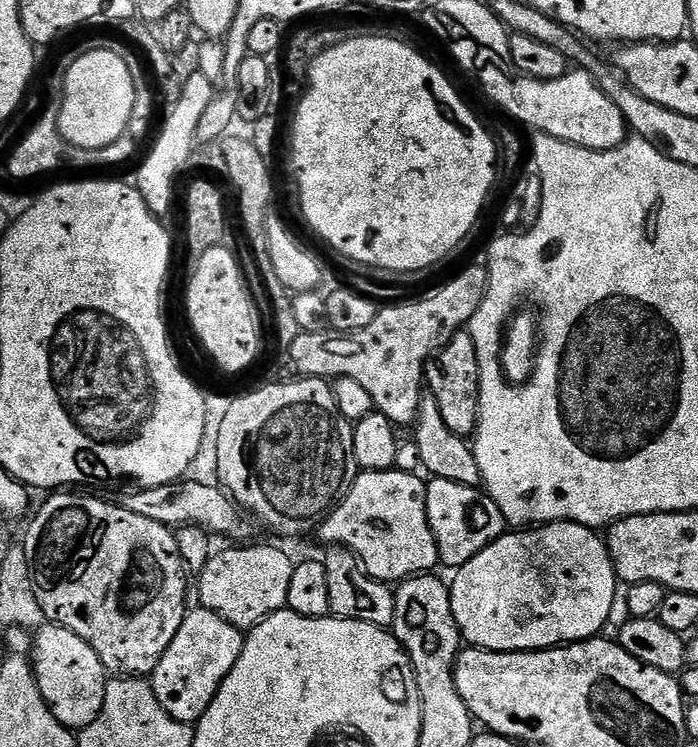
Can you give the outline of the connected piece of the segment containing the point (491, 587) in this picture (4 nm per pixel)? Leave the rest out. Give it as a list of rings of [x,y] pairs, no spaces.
[[[569,520],[509,531],[470,558],[455,576],[450,591],[461,637],[469,645],[486,648],[489,652],[539,652],[591,640],[603,633],[600,631],[607,626],[612,607],[618,604],[618,579],[605,537],[595,528]]]

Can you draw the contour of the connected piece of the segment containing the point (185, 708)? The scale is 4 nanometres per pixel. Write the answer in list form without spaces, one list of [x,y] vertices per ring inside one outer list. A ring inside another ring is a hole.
[[[199,606],[185,615],[174,642],[162,654],[158,666],[152,671],[150,683],[158,702],[180,724],[195,725],[206,714],[210,702],[218,694],[220,684],[230,674],[234,662],[244,649],[246,639],[241,629],[235,628],[218,614]]]

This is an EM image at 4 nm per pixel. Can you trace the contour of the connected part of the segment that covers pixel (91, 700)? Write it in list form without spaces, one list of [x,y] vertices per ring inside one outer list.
[[[48,622],[45,625],[40,633],[35,633],[32,642],[32,673],[36,675],[38,690],[42,690],[42,698],[46,702],[46,706],[50,706],[54,718],[58,718],[58,722],[62,722],[62,726],[73,730],[90,726],[102,710],[106,686],[110,679],[109,673],[105,672],[98,654],[94,654],[94,650],[86,642],[82,642],[82,638],[78,638],[78,634],[66,630],[60,624]]]

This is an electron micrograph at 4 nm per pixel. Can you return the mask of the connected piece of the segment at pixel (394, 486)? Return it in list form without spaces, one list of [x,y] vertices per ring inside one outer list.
[[[361,471],[352,484],[348,496],[341,500],[340,505],[318,529],[318,536],[325,540],[325,545],[350,549],[375,580],[385,582],[393,582],[392,580],[403,582],[409,580],[411,576],[423,576],[431,573],[435,569],[432,567],[440,564],[438,546],[426,514],[428,485],[423,479],[420,481],[414,473],[400,471]]]

